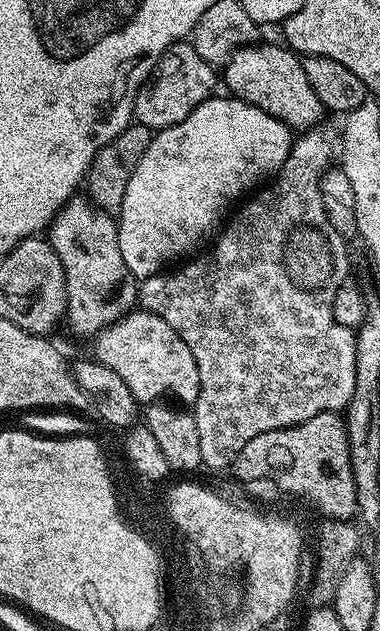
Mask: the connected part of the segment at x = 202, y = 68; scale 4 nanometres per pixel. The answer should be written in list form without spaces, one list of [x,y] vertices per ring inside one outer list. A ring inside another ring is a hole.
[[[193,43],[173,44],[158,59],[158,67],[153,73],[152,83],[149,87],[143,86],[139,90],[138,97],[134,100],[134,120],[148,126],[151,130],[171,128],[184,122],[184,118],[188,118],[188,114],[192,114],[196,106],[200,106],[205,100],[215,95],[216,76],[214,72],[216,72],[215,65],[204,62],[204,58],[196,54]]]

